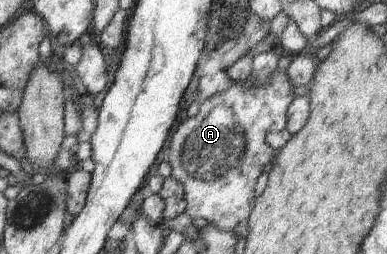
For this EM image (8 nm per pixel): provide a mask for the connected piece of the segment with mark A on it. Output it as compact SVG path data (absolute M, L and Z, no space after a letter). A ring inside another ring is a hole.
M278 69L272 72L266 86L252 85L245 91L242 81L238 81L226 92L203 100L197 116L183 121L174 134L170 134L170 154L166 155L166 160L172 168L171 177L184 187L185 212L192 220L202 218L220 230L246 238L249 214L255 205L254 186L274 154L267 136L286 129L286 112L296 98L291 92L292 87L287 72Z

